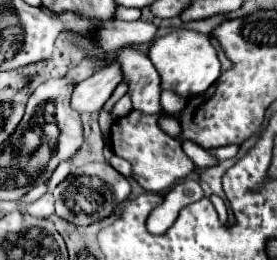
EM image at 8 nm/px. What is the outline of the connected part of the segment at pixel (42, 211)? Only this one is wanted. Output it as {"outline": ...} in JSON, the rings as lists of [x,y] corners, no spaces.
{"outline":[[[45,193],[41,199],[37,199],[35,203],[31,203],[27,207],[27,213],[37,217],[37,219],[47,219],[53,215],[53,195]]]}

